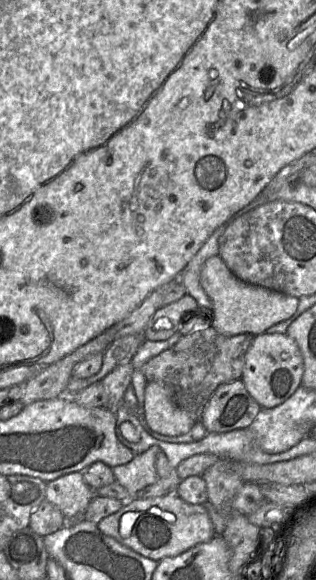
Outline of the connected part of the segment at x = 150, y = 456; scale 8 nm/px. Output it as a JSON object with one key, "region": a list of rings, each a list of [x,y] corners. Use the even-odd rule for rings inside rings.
{"region":[[[152,446],[147,451],[136,455],[130,462],[112,468],[115,481],[127,489],[132,497],[142,488],[155,483],[159,476],[156,471],[157,455],[162,452],[158,446]]]}

